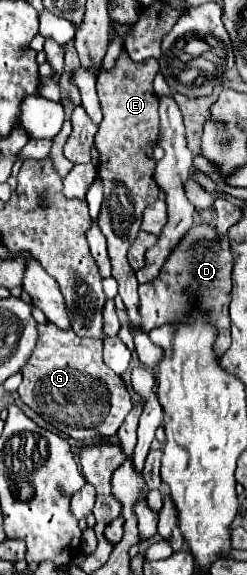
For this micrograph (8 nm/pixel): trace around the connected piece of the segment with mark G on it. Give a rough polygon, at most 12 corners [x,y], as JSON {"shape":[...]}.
{"shape":[[54,324],[22,368],[20,400],[74,440],[132,410],[102,342]]}

